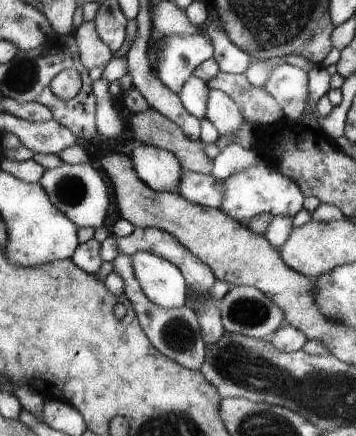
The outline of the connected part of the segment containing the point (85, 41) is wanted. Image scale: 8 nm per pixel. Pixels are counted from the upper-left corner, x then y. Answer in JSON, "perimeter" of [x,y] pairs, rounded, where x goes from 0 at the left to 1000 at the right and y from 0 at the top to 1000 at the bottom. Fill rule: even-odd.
{"perimeter":[[[264,46],[233,48],[205,80],[222,99],[228,142],[250,161],[261,154],[292,156],[315,138],[320,119],[281,85]]]}

